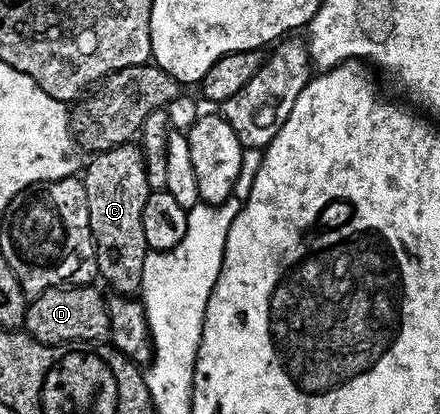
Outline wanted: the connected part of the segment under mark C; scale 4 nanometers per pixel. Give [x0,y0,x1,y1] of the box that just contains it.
[82,143,150,295]

